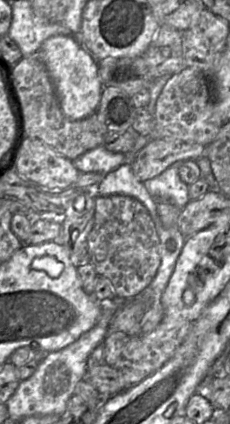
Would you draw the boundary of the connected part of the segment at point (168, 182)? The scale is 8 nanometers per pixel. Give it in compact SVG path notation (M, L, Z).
M181 162L173 163L160 175L144 182L145 188L153 198L167 201L179 209L183 209L190 201L189 185L181 180L178 172Z

